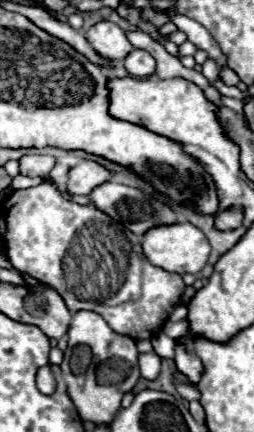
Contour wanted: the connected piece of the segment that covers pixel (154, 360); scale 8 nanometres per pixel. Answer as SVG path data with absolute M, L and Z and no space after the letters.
M155 352L139 354L139 368L141 368L143 378L153 380L153 378L157 378L157 374L161 370L161 358Z

